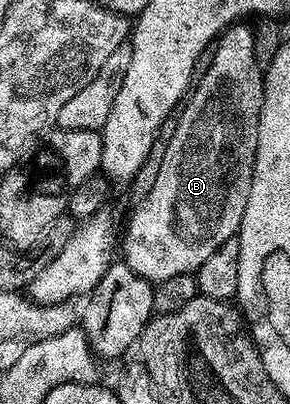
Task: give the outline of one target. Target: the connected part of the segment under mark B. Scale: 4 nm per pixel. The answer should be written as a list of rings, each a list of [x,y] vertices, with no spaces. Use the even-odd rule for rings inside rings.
[[[234,24],[221,31],[216,41],[215,60],[204,67],[205,75],[196,79],[187,101],[180,107],[179,128],[175,128],[175,136],[171,136],[167,144],[159,176],[155,176],[155,188],[132,207],[133,215],[125,230],[123,260],[151,283],[196,272],[219,244],[238,237],[247,196],[251,196],[257,129],[265,95],[263,71],[255,64],[254,27],[245,25]]]

